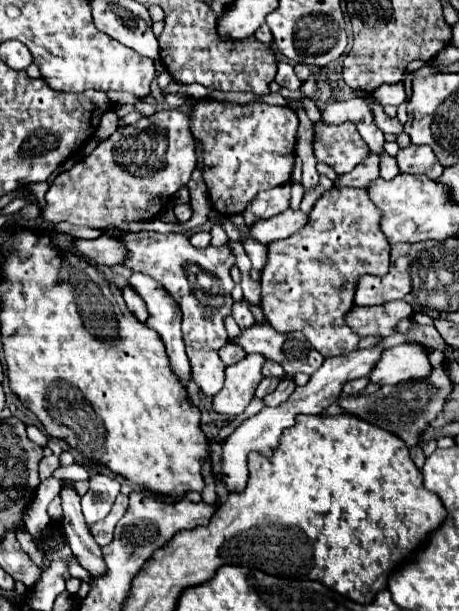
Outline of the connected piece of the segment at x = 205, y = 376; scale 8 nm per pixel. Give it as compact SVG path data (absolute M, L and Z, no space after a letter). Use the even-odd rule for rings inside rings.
M136 232L136 234L126 234L122 238L118 238L118 242L122 246L126 246L126 250L130 252L130 256L124 260L124 266L130 268L132 272L142 272L150 278L154 278L156 282L160 282L170 296L174 296L174 300L178 300L178 306L182 308L182 332L184 332L184 342L186 342L186 354L190 358L192 364L192 376L196 380L196 384L210 396L218 394L222 384L224 384L224 364L218 356L218 350L228 342L228 334L224 328L224 316L230 314L232 308L232 288L234 282L230 278L230 268L234 266L234 256L230 254L228 246L222 248L194 248L188 238L184 234L158 234L158 232Z

